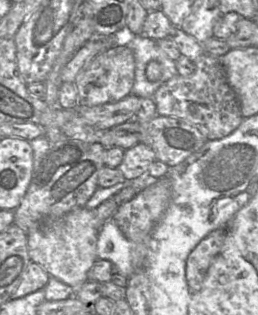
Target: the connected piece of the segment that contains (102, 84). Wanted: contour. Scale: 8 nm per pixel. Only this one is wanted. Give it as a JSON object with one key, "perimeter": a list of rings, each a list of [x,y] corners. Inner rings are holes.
{"perimeter":[[[114,46],[99,54],[88,69],[74,83],[78,93],[78,104],[98,106],[114,103],[130,95],[135,79],[135,58],[128,46]]]}

